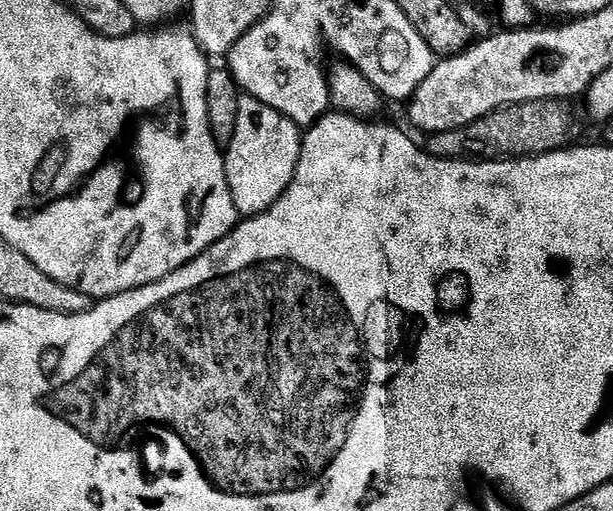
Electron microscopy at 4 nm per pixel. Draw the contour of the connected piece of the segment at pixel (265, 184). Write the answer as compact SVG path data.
M240 96L237 103L237 131L225 147L225 175L233 203L240 218L265 213L277 199L281 199L289 183L295 178L301 155L303 138L300 126L293 124L281 111L273 111L261 99Z

